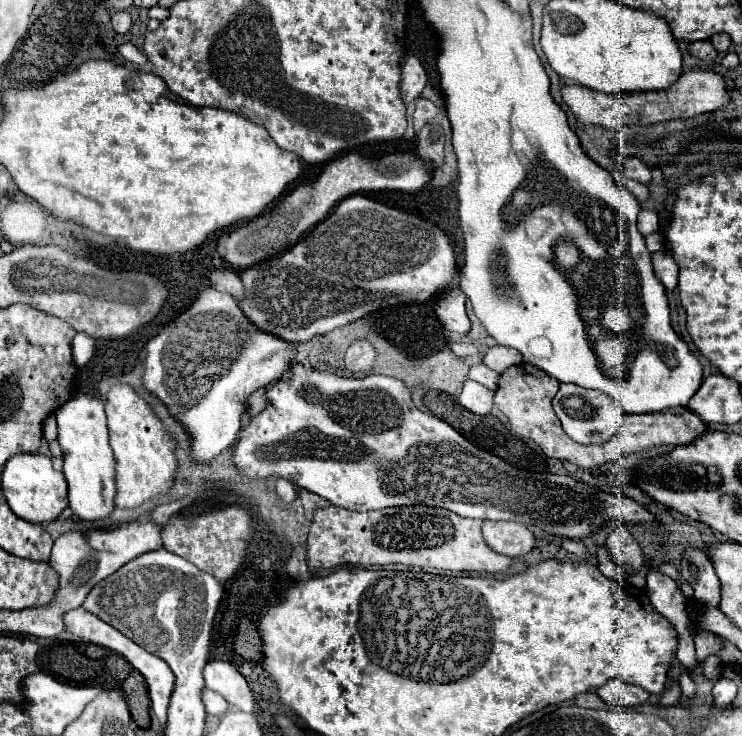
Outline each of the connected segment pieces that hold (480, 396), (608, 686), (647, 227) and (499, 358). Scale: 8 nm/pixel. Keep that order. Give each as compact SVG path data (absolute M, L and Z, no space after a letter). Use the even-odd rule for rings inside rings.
M468 379L468 381L464 381L458 403L462 407L466 407L468 411L478 413L478 415L488 415L492 409L492 399L494 399L494 391L490 391L488 387Z
M610 679L596 693L608 705L614 705L614 707L632 707L632 705L640 705L648 699L648 691L644 691L642 687L624 683L622 679Z
M642 211L638 215L638 231L646 237L654 231L658 231L658 215L654 211Z
M494 345L488 349L488 353L484 355L484 363L494 369L496 373L504 373L508 367L512 365L520 365L524 359L520 355L520 351L504 347L504 345Z

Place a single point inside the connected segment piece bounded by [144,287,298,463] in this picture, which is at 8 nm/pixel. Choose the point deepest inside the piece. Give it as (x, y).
(205, 365)

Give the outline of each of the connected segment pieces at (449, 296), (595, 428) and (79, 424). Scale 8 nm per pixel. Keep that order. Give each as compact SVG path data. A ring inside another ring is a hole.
M452 289L442 295L436 307L436 315L442 321L442 325L456 333L468 333L470 331L470 319L464 309L466 295L460 289Z
M574 383L560 385L560 391L554 397L554 411L556 411L564 431L570 435L570 439L580 445L608 441L618 431L618 427L622 425L622 417L624 417L624 411L608 395L594 391L594 389L576 387ZM586 407L590 409L590 413L584 411Z
M78 393L56 411L58 443L64 453L64 475L72 513L82 521L98 521L116 509L116 457L108 443L104 401Z

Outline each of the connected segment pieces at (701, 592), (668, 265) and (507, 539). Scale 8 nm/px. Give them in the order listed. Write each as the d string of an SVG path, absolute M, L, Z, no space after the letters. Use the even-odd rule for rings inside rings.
M686 549L682 557L682 577L692 585L694 597L700 603L708 607L720 607L720 581L702 549Z
M666 249L652 253L652 267L656 279L664 285L666 291L672 291L678 283L678 265L674 263L672 255Z
M484 521L482 535L490 549L508 557L526 555L534 547L532 531L512 521Z

